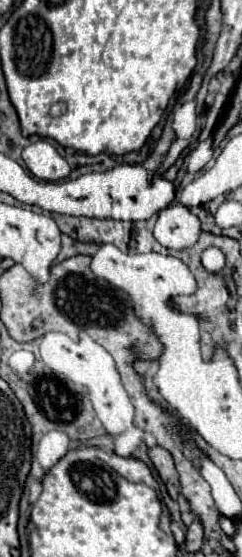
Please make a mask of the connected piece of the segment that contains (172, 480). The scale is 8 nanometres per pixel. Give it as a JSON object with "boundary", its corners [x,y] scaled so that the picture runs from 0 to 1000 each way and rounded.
{"boundary":[[[628,803],[628,806],[612,806],[612,820],[628,824],[669,867],[686,871],[694,889],[727,899],[744,889],[744,871],[736,871],[736,846],[719,838],[711,817],[669,803]]]}

